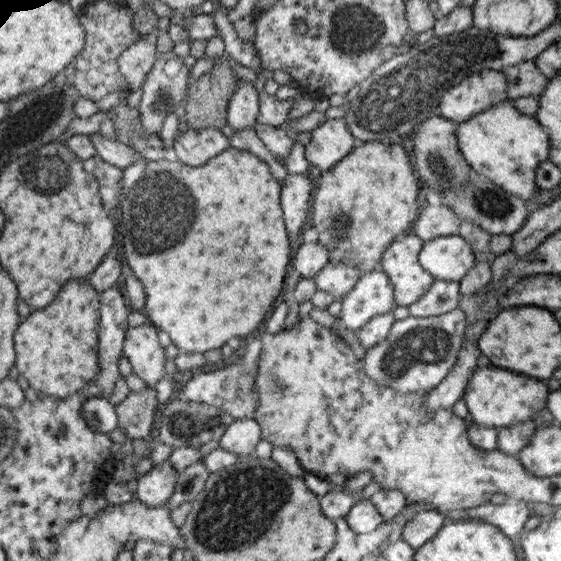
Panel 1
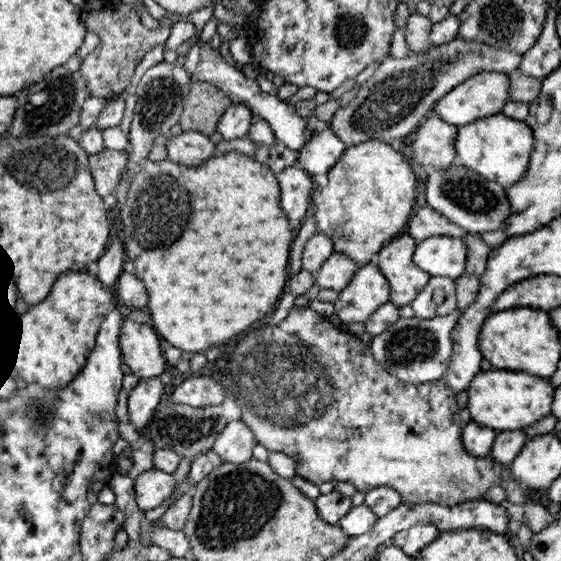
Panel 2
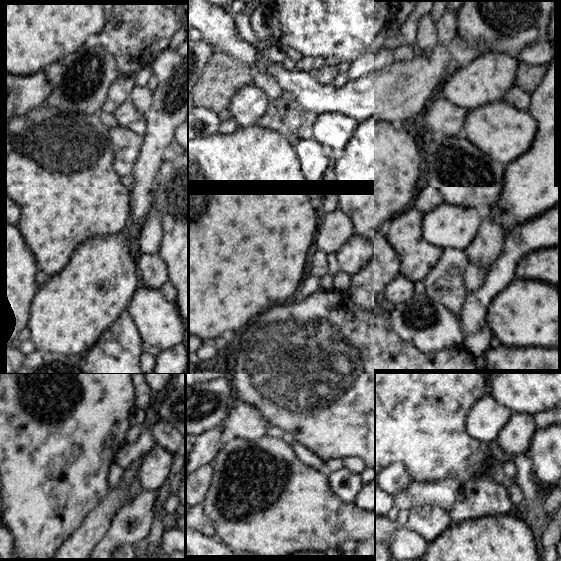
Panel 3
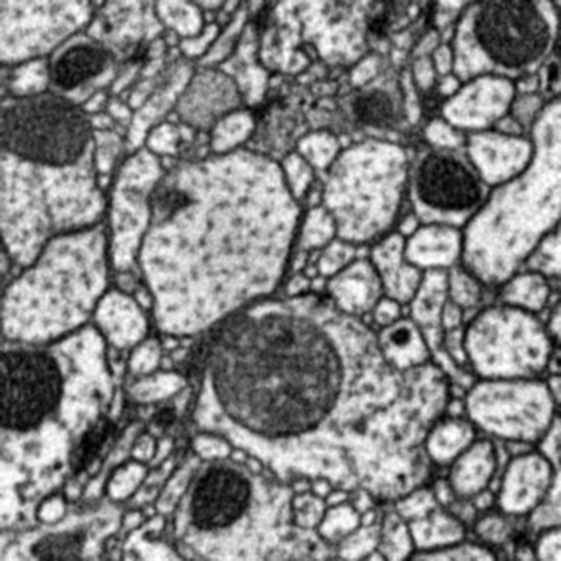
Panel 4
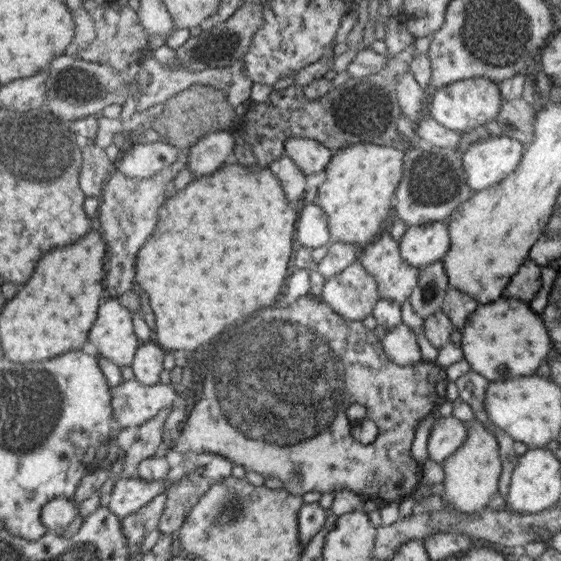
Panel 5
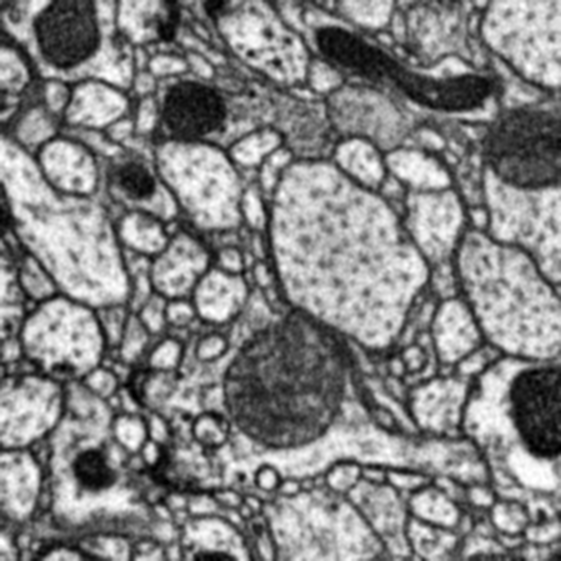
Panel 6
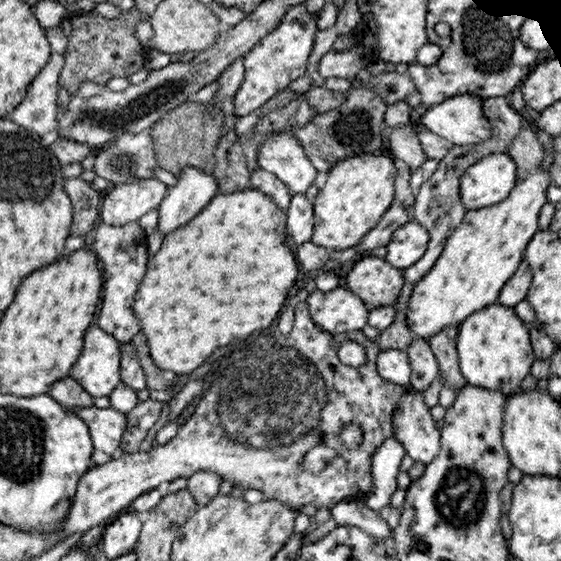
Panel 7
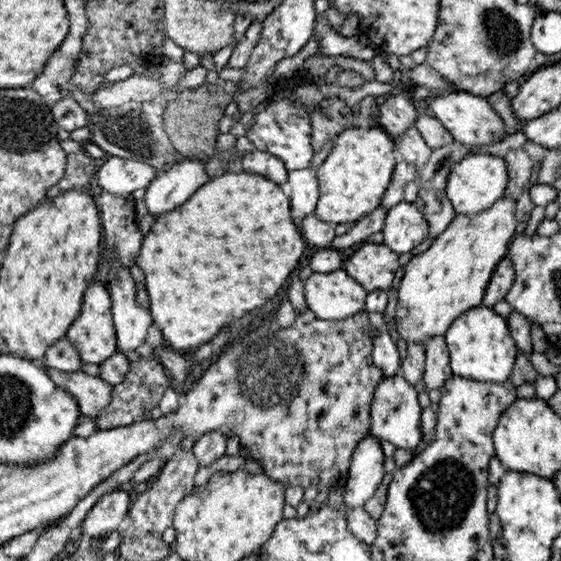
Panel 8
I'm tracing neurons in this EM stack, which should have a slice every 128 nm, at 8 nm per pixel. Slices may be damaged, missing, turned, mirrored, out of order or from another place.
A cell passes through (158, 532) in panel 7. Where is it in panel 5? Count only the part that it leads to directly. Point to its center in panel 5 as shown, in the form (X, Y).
(183, 495)

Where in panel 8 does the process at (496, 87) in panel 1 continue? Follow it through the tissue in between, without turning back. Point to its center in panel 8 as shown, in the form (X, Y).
(469, 118)

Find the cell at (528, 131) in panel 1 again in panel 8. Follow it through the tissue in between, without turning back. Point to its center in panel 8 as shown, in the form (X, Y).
(478, 182)

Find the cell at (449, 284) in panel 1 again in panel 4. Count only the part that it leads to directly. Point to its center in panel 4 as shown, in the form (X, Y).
(427, 307)

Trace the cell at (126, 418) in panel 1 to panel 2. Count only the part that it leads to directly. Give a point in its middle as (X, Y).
(143, 401)

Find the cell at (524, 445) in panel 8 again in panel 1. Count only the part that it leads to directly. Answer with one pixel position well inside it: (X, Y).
(495, 398)

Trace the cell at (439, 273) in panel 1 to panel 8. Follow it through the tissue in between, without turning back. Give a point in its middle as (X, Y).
(405, 228)

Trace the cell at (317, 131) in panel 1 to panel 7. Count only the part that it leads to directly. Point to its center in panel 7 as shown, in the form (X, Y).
(283, 156)

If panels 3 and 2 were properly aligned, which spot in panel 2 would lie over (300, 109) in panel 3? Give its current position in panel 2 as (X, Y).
(281, 137)

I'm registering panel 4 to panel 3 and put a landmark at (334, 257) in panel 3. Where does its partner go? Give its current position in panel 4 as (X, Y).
(315, 263)

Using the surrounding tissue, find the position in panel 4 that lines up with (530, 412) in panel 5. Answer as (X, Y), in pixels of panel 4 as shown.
(523, 417)

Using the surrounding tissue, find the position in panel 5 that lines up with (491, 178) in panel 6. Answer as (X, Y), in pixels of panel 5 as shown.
(69, 169)

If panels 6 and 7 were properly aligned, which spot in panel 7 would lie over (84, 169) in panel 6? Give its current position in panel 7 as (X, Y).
(473, 180)

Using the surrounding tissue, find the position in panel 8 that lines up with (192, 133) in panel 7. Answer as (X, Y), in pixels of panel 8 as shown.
(196, 117)

